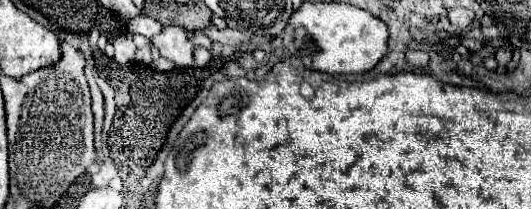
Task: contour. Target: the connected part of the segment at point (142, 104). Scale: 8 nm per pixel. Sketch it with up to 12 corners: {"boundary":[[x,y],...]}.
{"boundary":[[104,69],[102,139],[122,193],[158,193],[154,167],[200,91],[190,69]]}

